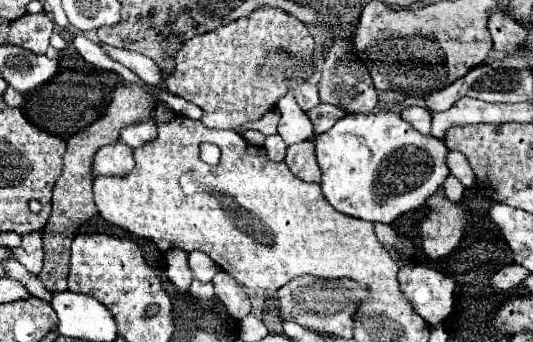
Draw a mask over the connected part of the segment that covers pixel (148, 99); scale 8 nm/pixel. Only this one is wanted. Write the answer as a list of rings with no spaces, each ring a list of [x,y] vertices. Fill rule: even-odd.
[[[119,84],[111,92],[111,102],[107,104],[103,116],[99,116],[93,124],[83,128],[79,134],[71,136],[67,140],[67,150],[63,154],[63,172],[55,182],[53,188],[53,210],[51,218],[47,222],[47,228],[43,228],[43,250],[45,250],[45,266],[43,272],[39,272],[39,278],[47,286],[49,292],[63,292],[67,290],[67,274],[69,274],[69,252],[71,252],[71,242],[75,238],[77,228],[87,222],[91,216],[97,214],[91,186],[93,186],[93,176],[91,176],[91,158],[101,146],[115,144],[119,140],[119,132],[135,122],[141,122],[151,116],[153,108],[157,106],[159,98],[143,86],[137,84]]]

